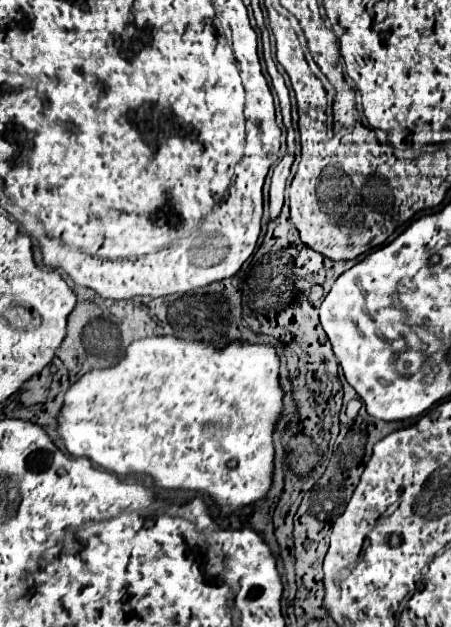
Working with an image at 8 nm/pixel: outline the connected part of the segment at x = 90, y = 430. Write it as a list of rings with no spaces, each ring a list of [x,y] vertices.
[[[146,337],[134,341],[118,365],[94,369],[68,389],[58,417],[58,433],[74,457],[88,457],[121,477],[144,473],[153,478],[156,487],[168,491],[206,493],[220,505],[222,515],[230,515],[238,507],[266,497],[272,485],[274,423],[282,413],[278,367],[280,359],[272,345],[234,341],[226,349],[216,351],[204,341],[188,343],[176,337]]]

